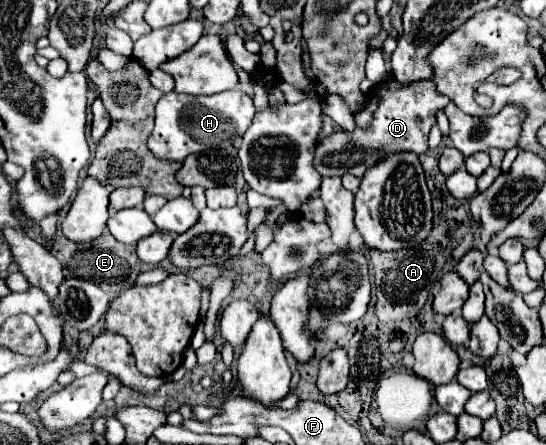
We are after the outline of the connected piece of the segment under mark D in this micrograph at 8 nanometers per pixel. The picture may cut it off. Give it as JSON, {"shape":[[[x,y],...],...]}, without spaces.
{"shape":[[[387,80],[379,86],[375,86],[373,94],[381,98],[371,126],[367,130],[355,128],[351,136],[347,136],[343,130],[337,134],[331,134],[329,138],[323,138],[317,142],[315,152],[313,152],[313,168],[319,170],[321,176],[343,176],[343,174],[353,174],[357,178],[363,176],[367,168],[377,164],[383,156],[391,152],[401,152],[401,150],[411,150],[417,154],[423,154],[427,150],[427,136],[431,126],[437,120],[437,110],[443,110],[449,100],[443,98],[441,94],[435,94],[433,82],[417,82],[415,86],[411,84],[409,88],[397,84],[395,80]]]}

